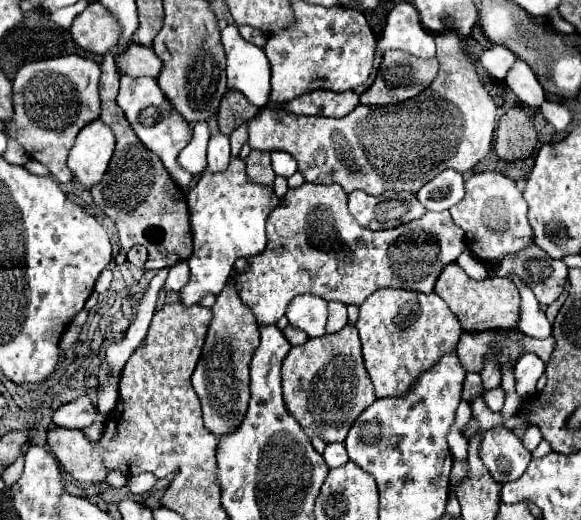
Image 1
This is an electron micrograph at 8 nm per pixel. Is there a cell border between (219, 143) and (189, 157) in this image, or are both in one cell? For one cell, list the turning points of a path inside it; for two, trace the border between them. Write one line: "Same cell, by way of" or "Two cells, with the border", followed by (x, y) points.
Two cells, with the border (206, 170), (208, 165), (208, 142), (211, 133)

